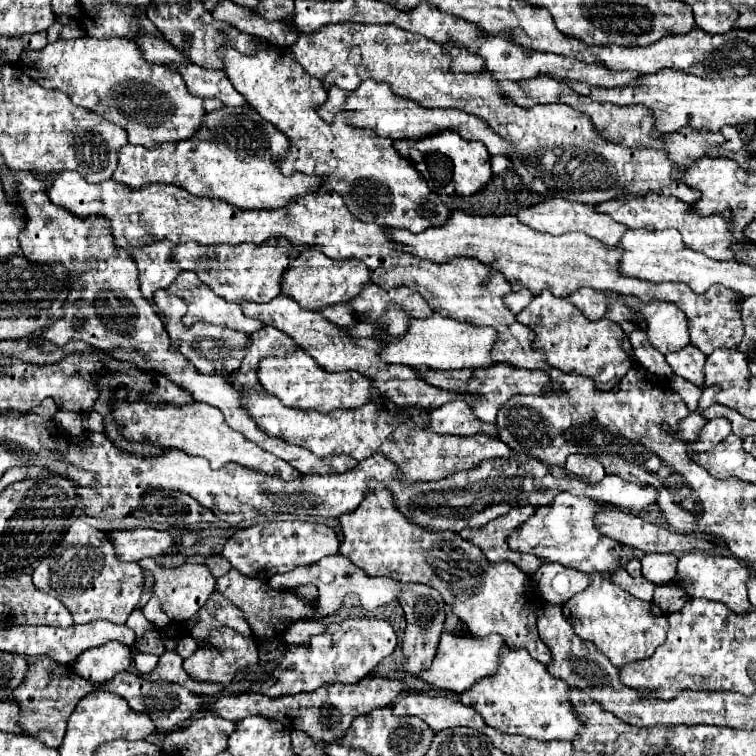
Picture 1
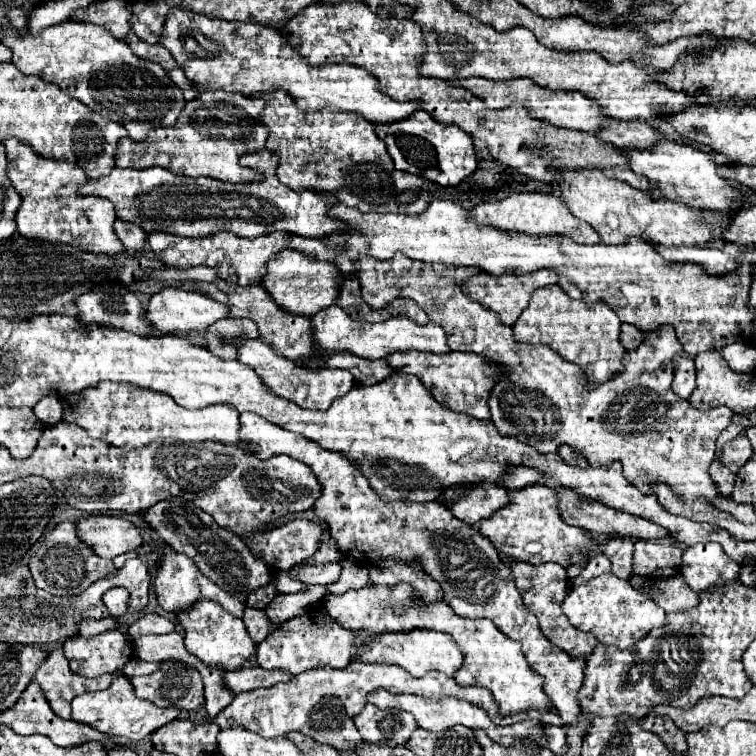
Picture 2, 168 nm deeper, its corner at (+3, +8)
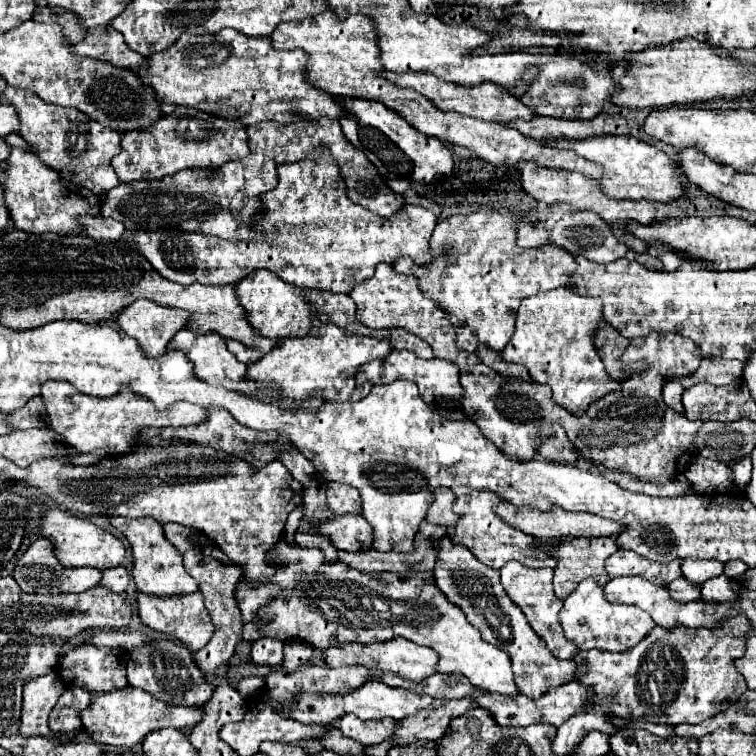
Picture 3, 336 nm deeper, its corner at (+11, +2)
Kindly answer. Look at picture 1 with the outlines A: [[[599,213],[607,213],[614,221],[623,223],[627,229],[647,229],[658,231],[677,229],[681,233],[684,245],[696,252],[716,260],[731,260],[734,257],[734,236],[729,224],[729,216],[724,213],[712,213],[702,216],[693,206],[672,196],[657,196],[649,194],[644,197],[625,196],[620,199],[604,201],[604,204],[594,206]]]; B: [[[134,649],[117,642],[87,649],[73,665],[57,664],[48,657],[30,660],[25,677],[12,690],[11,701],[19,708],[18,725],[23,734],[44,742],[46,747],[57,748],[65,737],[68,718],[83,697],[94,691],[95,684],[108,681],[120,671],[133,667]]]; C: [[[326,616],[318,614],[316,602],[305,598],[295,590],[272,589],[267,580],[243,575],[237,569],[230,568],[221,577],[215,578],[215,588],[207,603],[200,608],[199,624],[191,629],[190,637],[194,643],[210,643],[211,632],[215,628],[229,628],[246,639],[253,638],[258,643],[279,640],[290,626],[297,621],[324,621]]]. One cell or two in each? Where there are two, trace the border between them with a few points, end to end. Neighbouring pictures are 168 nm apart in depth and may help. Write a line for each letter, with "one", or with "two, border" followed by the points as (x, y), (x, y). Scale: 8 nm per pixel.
A: one
B: two, border (71, 665), (80, 676), (94, 684)
C: two, border (214, 592), (222, 595), (239, 610), (251, 631), (251, 637)

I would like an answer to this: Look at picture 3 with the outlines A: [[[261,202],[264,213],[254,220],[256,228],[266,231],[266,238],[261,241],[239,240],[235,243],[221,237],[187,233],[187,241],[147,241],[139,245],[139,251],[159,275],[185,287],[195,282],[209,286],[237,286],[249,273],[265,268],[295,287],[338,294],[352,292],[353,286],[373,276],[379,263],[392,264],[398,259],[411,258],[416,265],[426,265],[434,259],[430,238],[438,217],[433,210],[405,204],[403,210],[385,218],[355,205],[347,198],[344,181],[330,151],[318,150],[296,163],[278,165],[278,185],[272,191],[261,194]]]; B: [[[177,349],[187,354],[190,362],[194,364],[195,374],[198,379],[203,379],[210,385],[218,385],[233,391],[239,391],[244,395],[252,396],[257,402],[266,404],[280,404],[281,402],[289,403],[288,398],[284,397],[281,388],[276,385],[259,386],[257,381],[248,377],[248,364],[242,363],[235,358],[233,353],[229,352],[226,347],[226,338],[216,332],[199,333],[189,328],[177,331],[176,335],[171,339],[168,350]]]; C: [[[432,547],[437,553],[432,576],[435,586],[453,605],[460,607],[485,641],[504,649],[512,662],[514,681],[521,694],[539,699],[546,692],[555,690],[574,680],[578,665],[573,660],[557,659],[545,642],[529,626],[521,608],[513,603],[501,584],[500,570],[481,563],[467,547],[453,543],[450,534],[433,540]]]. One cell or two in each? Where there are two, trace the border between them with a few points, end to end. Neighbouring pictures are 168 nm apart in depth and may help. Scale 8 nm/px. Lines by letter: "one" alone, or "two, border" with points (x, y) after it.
A: one
B: one
C: one

